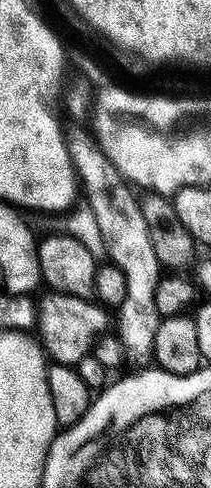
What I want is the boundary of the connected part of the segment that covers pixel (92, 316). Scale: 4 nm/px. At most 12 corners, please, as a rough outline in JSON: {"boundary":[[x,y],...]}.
{"boundary":[[45,292],[35,330],[54,363],[76,367],[106,333],[106,307]]}

